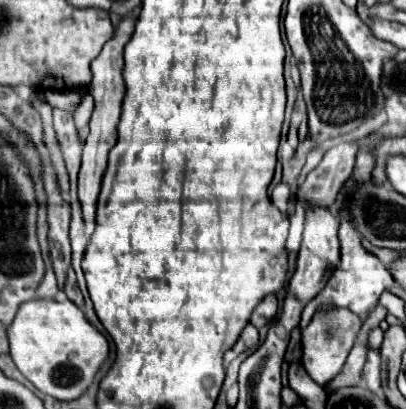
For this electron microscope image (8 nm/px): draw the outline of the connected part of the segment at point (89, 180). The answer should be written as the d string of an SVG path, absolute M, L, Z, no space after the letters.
M123 18L119 28L115 30L115 36L103 46L101 54L91 62L91 72L93 80L89 84L89 94L95 98L95 110L89 122L89 136L83 146L83 164L79 172L79 200L83 206L83 218L93 220L95 218L95 208L97 208L97 196L101 190L101 180L103 180L103 170L107 168L107 154L111 146L115 146L117 140L117 122L121 116L121 102L125 96L125 84L123 84L123 46L133 34L135 20L133 18Z

